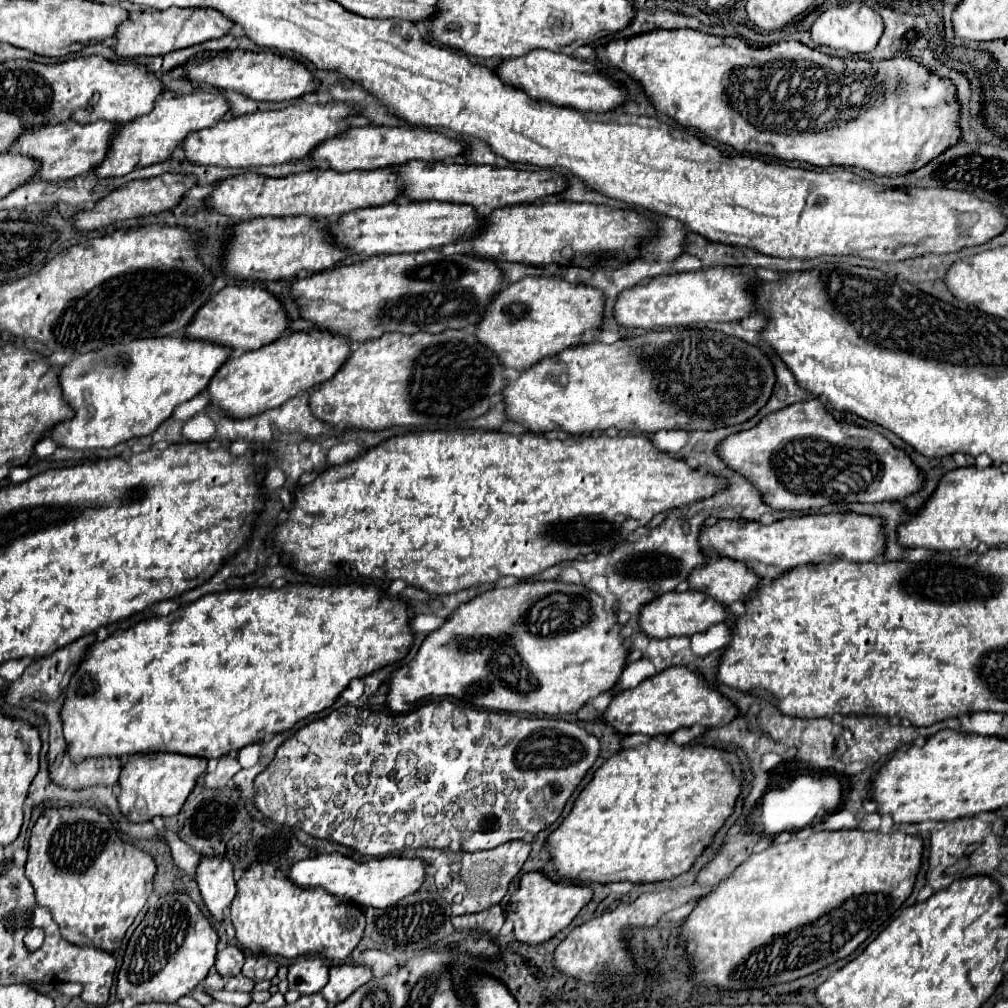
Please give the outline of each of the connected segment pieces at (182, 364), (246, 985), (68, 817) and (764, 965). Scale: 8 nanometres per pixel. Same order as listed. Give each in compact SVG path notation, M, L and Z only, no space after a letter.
M145 338L145 340L133 340L129 344L115 344L107 346L95 352L79 354L73 362L63 366L61 372L61 388L63 398L69 402L69 406L77 412L75 418L57 424L49 436L59 442L65 448L75 450L95 450L95 448L113 448L119 442L137 438L137 436L149 436L153 434L171 414L173 410L197 396L207 388L211 382L211 376L229 360L233 350L205 342L205 340L193 340L193 338Z
M239 974L239 976L233 976L233 978L229 978L227 980L227 990L241 990L241 992L251 992L253 990L253 980L251 978L245 978L243 974Z
M87 804L47 808L31 830L25 876L35 888L37 902L51 910L65 940L113 952L153 892L155 860L121 840L109 816L97 808Z
M855 828L855 830L819 830L819 832L811 832L807 838L793 838L789 842L775 844L759 854L751 854L749 860L743 862L727 880L723 880L719 886L715 886L685 920L681 936L687 942L693 942L697 946L695 952L691 954L693 962L695 962L695 980L701 984L713 984L713 986L727 988L727 990L763 988L763 986L771 986L771 984L779 984L779 982L797 980L801 976L813 974L837 960L847 958L861 942L865 942L869 938L871 932L879 930L909 898L909 894L915 886L917 872L921 868L921 858L923 858L923 840L917 834L905 834L899 830L883 834L877 830L865 832L859 828Z

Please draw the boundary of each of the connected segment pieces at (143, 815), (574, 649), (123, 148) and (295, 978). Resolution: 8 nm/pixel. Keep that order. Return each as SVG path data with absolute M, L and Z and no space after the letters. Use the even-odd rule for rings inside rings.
M147 752L129 756L119 778L119 806L131 822L151 820L153 816L175 816L197 784L197 778L207 770L205 758L191 758L169 752Z
M541 580L541 582L519 582L511 588L493 588L487 590L483 594L479 594L477 598L473 598L471 602L459 606L453 616L435 632L431 632L425 642L421 644L421 650L417 652L417 656L403 668L395 670L389 678L389 694L387 694L387 706L391 712L399 714L399 712L411 712L419 706L421 700L425 698L441 698L441 696L453 696L457 700L465 700L467 704L475 706L475 708L487 708L487 710L499 710L499 712L523 712L523 714L547 714L547 716L561 716L561 714L575 714L581 710L581 706L585 706L591 698L613 690L615 684L619 682L625 666L627 666L627 656L629 650L623 644L621 638L621 624L617 622L615 616L615 608L605 610L605 600L591 592L589 588L581 586L581 584L567 584L561 580Z
M197 92L197 94L173 96L173 98L163 96L157 100L155 108L147 116L123 124L123 128L113 136L107 158L95 170L95 174L101 178L125 176L137 168L147 168L151 164L165 162L167 158L173 156L177 148L183 146L183 140L191 132L215 126L225 118L227 112L229 112L229 102L219 92Z
M303 956L289 966L289 988L301 994L319 992L329 980L329 962L325 958Z

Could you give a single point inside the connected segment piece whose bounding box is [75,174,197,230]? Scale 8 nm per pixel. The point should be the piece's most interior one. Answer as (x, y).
(141, 197)

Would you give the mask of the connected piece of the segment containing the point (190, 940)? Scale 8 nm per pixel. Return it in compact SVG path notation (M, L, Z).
M173 892L173 894L161 896L155 906L147 908L147 914L143 916L143 920L133 930L127 942L123 964L117 974L117 998L123 1000L129 996L137 1002L169 1002L169 1004L177 1002L181 996L189 994L195 986L199 986L201 980L205 980L211 966L215 964L217 942L219 942L219 936L215 928L203 916L203 912L191 900L189 894Z

